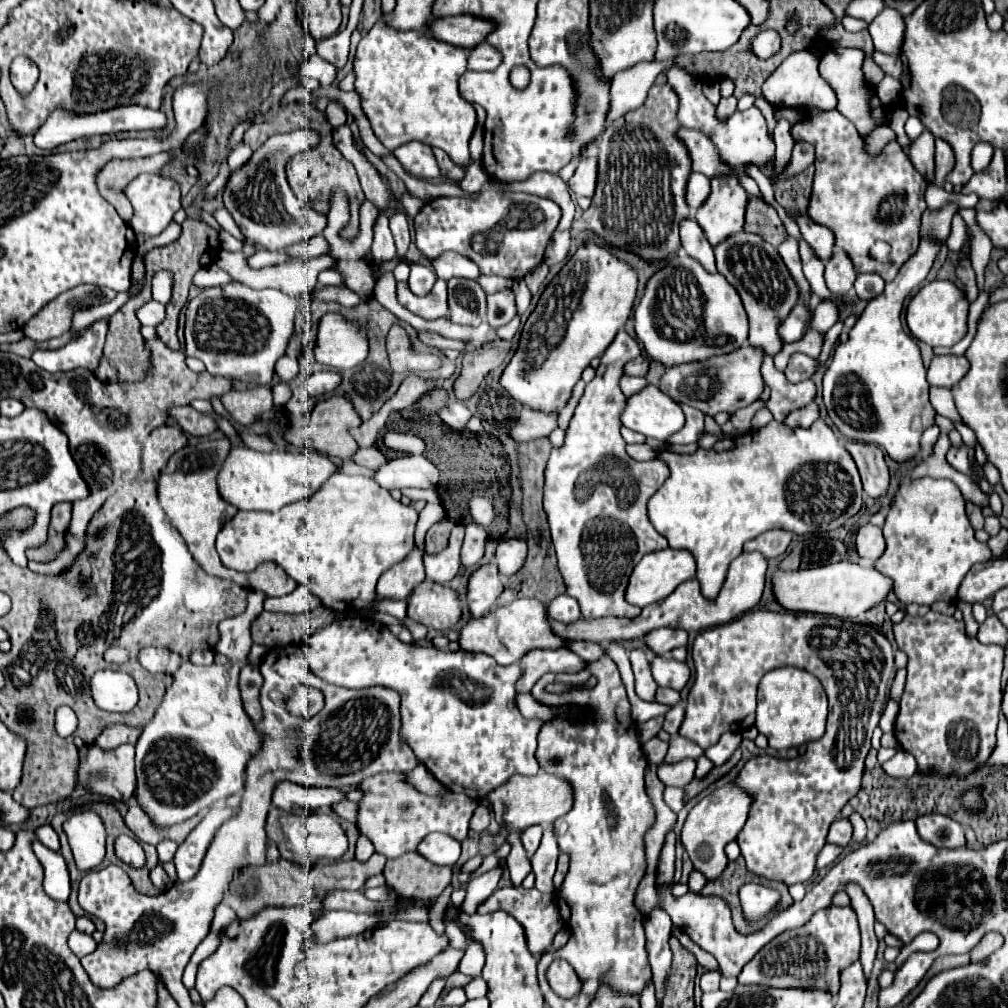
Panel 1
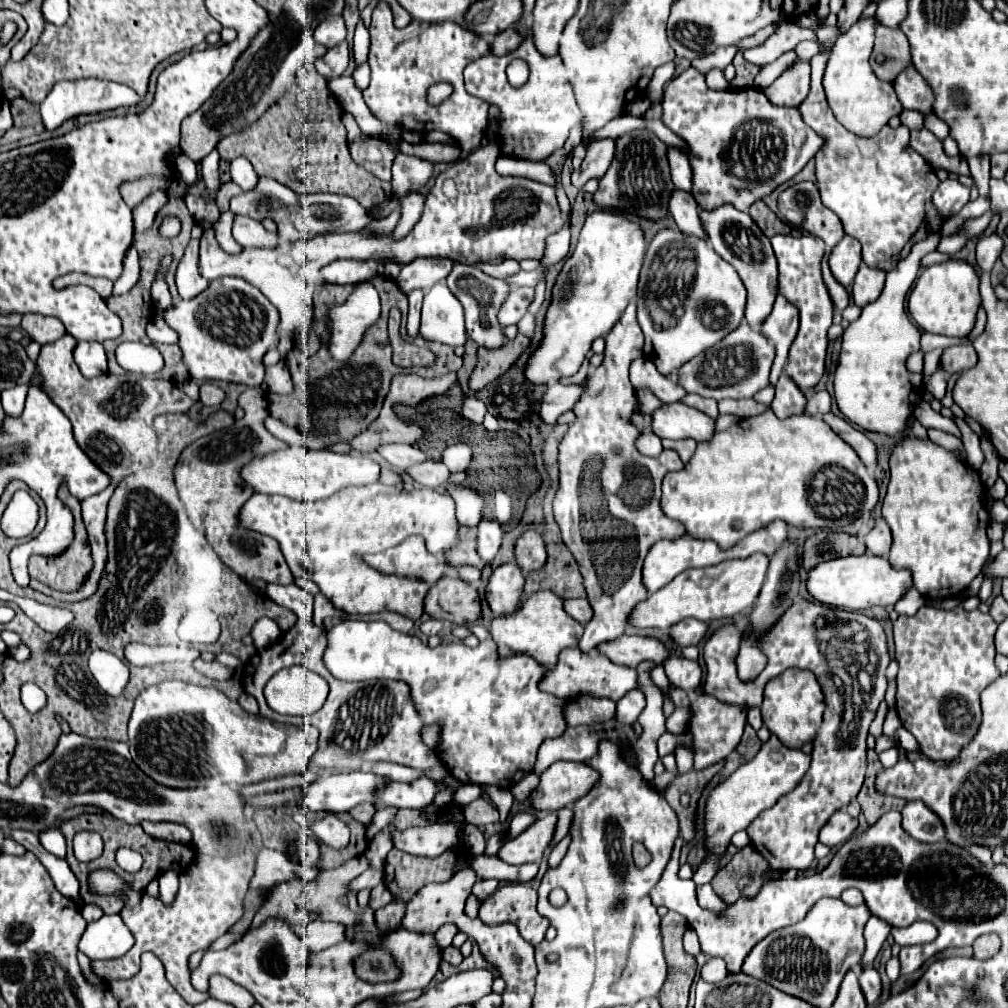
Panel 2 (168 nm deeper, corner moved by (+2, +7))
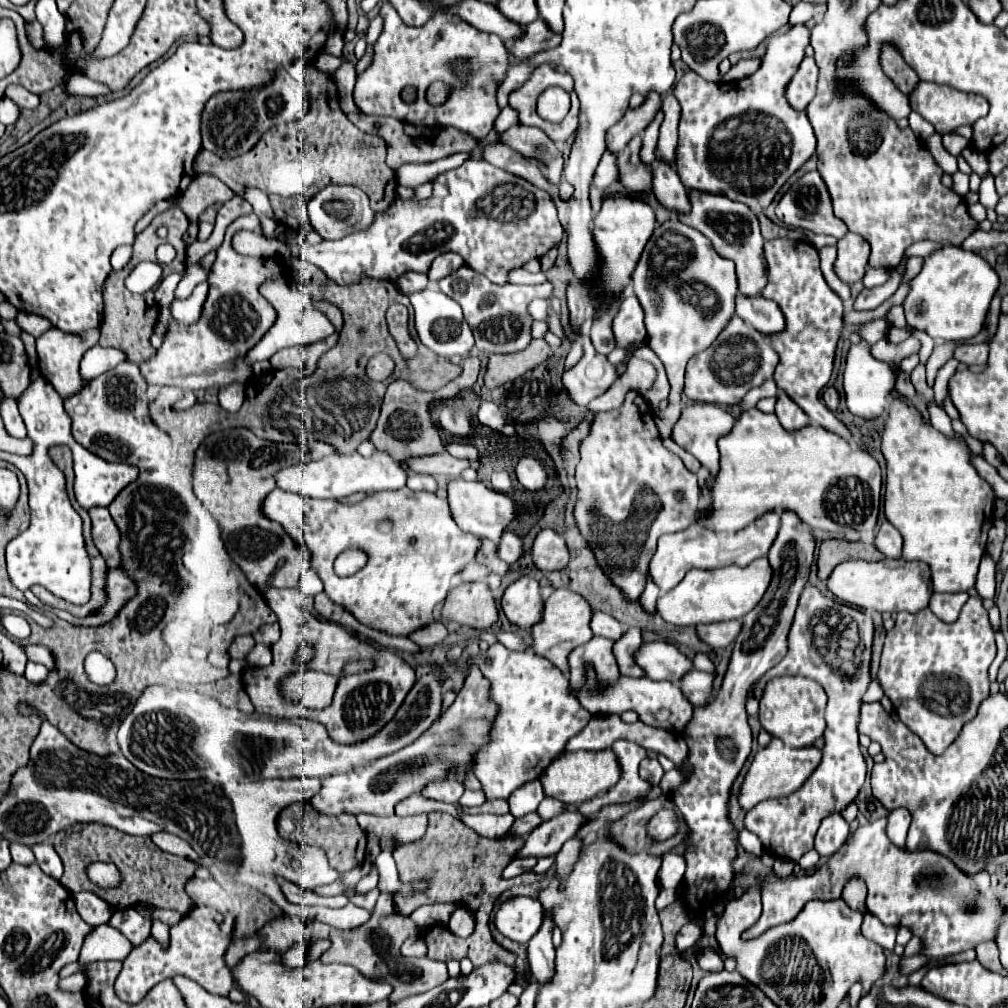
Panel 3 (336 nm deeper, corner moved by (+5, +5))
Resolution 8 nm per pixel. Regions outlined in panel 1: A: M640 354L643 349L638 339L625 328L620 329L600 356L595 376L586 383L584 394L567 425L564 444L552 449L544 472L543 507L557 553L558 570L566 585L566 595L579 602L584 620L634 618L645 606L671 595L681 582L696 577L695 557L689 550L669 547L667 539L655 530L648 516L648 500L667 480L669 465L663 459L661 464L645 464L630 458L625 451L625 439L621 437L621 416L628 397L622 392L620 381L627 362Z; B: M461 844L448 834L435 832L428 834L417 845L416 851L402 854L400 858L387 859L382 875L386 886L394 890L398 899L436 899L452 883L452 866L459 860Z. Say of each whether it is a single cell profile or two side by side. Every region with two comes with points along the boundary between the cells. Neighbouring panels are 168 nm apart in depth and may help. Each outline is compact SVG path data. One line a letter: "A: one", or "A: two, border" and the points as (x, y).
A: two, border (668, 547), (649, 551), (634, 566), (627, 579), (625, 599), (631, 604), (642, 608)
B: two, border (415, 852), (433, 863), (449, 865), (451, 867)

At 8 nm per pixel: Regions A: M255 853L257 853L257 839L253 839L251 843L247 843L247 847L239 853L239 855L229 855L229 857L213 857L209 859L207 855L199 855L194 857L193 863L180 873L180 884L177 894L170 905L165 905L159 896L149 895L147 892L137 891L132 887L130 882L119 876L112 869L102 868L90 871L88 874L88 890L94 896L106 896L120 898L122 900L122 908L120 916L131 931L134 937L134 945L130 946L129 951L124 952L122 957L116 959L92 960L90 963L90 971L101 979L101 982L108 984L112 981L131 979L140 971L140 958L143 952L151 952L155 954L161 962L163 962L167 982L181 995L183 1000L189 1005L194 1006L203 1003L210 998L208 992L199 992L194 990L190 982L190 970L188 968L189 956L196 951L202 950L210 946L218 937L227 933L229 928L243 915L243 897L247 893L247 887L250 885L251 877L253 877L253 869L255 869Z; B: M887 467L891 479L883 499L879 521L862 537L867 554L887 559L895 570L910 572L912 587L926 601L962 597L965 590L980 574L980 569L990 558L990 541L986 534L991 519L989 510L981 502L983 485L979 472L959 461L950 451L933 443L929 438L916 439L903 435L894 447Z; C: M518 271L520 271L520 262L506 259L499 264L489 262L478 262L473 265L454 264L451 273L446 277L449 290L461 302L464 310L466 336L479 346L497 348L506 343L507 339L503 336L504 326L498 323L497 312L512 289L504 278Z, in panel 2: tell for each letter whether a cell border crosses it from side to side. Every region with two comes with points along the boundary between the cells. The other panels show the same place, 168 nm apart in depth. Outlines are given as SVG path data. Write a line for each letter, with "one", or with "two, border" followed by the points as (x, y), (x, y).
A: one
B: two, border (880, 517), (888, 526), (891, 534), (891, 544), (886, 558)
C: two, border (476, 264), (486, 274), (503, 280)

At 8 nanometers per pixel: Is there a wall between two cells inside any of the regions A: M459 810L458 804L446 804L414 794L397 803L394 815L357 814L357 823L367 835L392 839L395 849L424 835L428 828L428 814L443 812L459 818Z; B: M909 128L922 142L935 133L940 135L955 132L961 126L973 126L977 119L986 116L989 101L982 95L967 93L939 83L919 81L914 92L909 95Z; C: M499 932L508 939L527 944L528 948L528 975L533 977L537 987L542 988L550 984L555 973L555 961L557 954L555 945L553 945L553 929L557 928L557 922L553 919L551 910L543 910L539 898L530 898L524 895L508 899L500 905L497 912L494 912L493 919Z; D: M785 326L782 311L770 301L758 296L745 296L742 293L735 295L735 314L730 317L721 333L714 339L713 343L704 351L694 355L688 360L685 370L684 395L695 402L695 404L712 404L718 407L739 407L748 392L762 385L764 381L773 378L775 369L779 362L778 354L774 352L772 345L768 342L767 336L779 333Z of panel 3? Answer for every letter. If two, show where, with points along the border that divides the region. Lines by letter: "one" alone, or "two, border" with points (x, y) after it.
A: two, border (395, 814), (398, 816), (423, 813), (427, 815)
B: two, border (910, 111), (915, 110), (930, 123), (935, 131)
C: two, border (543, 910), (541, 924), (527, 944)
D: two, border (735, 314), (751, 324), (766, 336)

